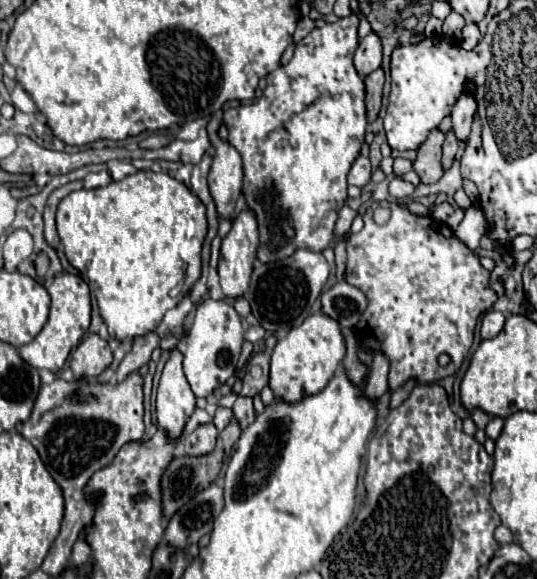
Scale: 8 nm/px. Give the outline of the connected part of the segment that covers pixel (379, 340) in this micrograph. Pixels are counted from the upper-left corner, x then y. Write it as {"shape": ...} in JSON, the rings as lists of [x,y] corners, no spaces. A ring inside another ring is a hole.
{"shape":[[[372,202],[364,214],[364,228],[350,236],[346,250],[346,282],[360,288],[368,298],[368,308],[356,324],[354,334],[362,348],[374,352],[382,350],[390,358],[390,390],[396,390],[412,376],[418,378],[420,384],[428,384],[454,374],[472,346],[478,316],[498,300],[498,294],[490,288],[490,272],[480,266],[478,256],[468,250],[446,224],[438,224],[430,216],[416,216],[406,210],[406,206],[394,202]],[[380,206],[392,210],[386,224],[376,224],[372,218],[374,210]],[[440,354],[452,358],[446,368],[438,364]]]}

